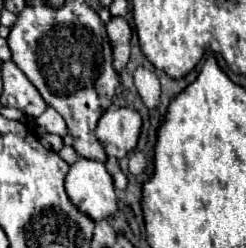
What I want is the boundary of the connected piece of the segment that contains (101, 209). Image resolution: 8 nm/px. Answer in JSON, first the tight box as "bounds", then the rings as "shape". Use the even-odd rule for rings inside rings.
{"bounds":[66,158,118,220],"shape":[[[78,158],[66,174],[66,192],[78,210],[90,214],[94,220],[116,214],[118,198],[114,194],[114,182],[106,164],[100,160]]]}

